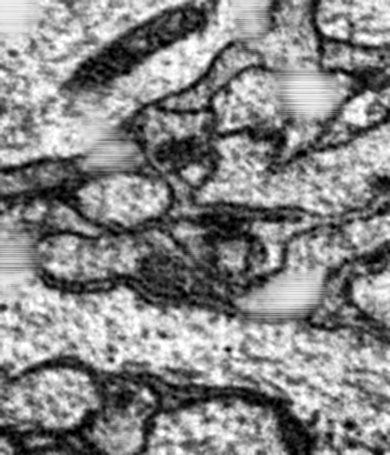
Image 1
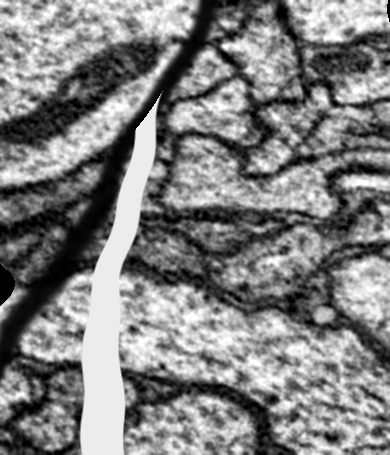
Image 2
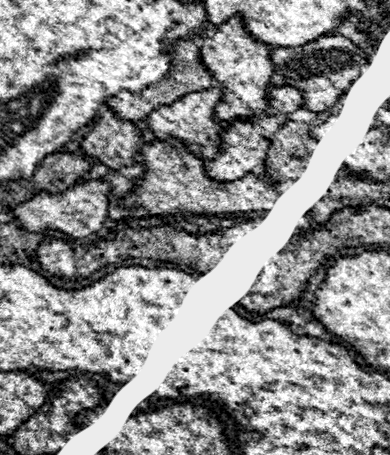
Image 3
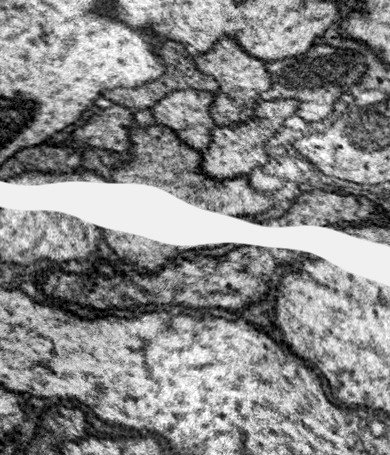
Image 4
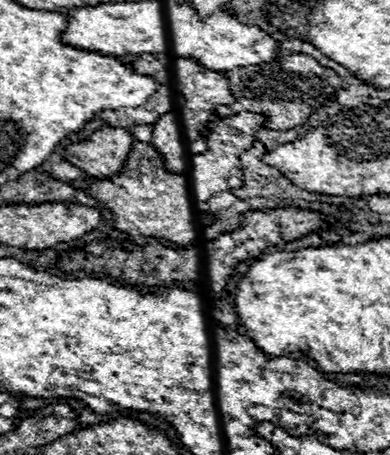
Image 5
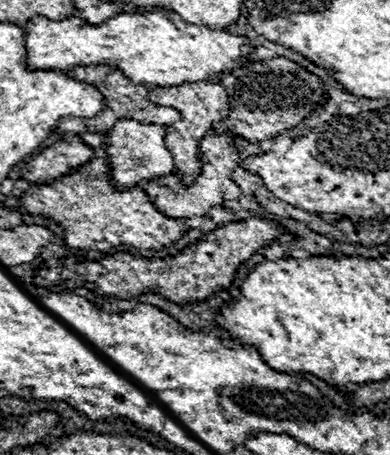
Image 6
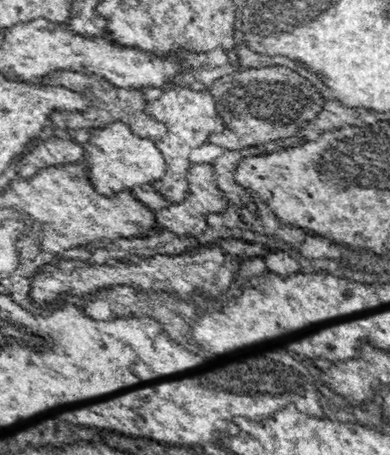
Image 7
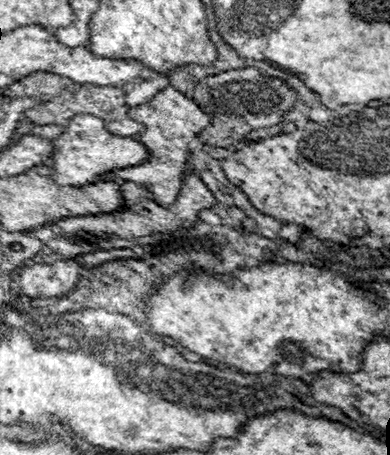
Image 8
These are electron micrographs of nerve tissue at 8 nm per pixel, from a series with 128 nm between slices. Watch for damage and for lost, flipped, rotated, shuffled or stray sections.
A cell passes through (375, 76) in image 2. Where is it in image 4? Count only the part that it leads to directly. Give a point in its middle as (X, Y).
(316, 78)

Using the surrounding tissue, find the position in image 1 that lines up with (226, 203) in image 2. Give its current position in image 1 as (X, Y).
(228, 211)

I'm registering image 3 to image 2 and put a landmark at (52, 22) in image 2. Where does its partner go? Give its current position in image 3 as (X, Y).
(37, 3)

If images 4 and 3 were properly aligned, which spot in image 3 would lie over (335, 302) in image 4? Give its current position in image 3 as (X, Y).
(354, 296)

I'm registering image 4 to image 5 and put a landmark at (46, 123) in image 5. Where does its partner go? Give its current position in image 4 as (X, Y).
(35, 108)

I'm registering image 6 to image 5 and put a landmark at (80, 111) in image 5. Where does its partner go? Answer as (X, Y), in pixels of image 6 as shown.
(57, 122)

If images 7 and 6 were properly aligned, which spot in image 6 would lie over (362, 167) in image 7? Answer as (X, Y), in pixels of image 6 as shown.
(345, 156)

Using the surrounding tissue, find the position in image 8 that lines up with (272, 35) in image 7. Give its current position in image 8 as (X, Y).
(260, 28)

